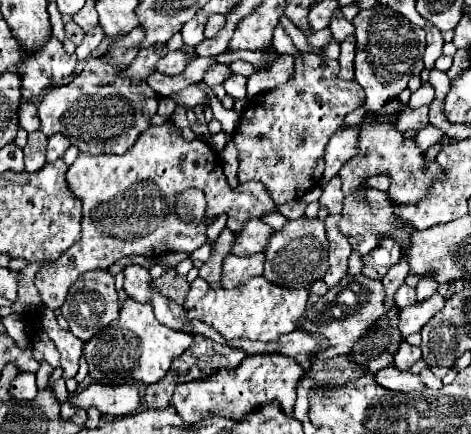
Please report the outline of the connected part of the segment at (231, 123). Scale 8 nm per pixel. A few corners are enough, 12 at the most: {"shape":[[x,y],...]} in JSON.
{"shape":[[204,82],[198,84],[210,97],[214,118],[222,130],[233,134],[240,119],[240,113],[226,110],[211,88]]}

